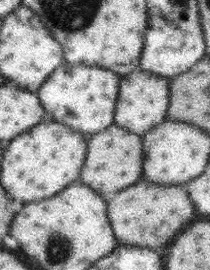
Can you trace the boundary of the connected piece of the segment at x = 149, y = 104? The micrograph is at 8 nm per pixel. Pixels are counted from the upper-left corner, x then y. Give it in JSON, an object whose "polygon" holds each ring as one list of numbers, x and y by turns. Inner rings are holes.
{"polygon":[[139,68,123,75,113,123,142,137,153,126,165,121,169,110,169,84,171,84,170,78,157,77]]}

